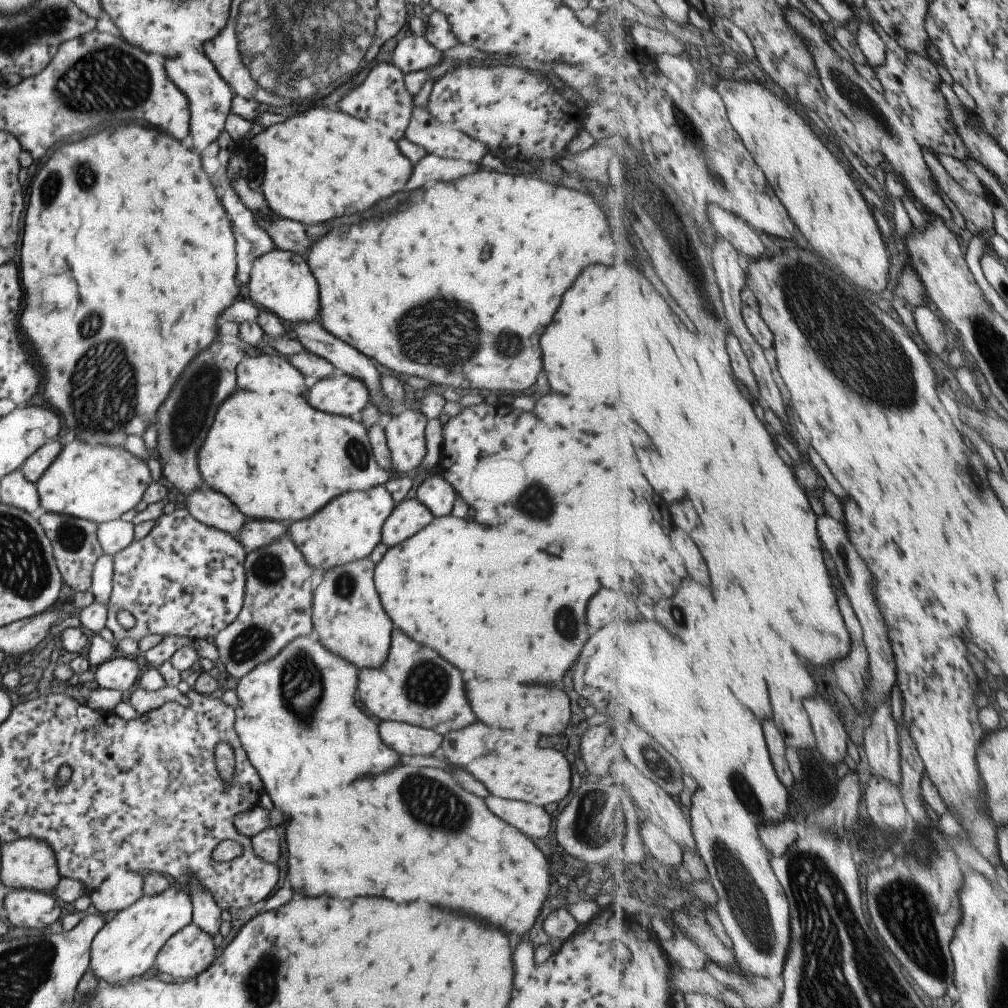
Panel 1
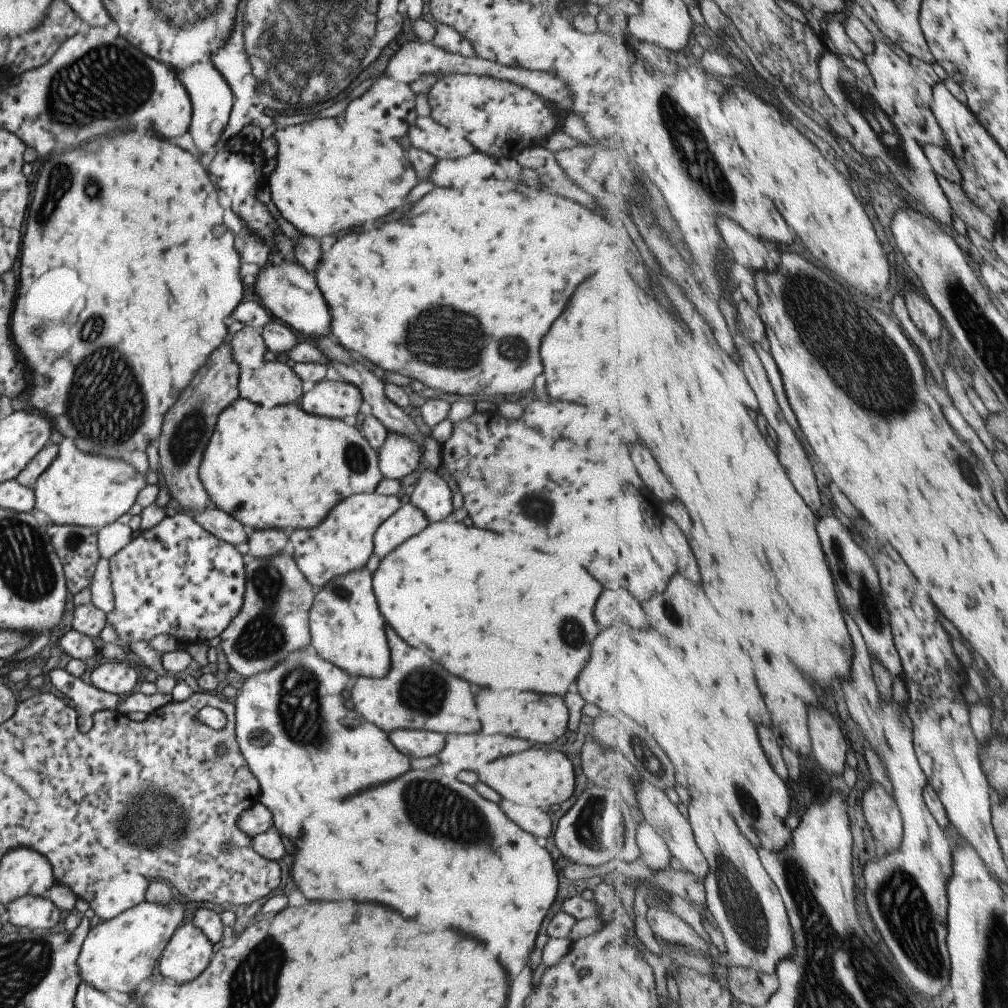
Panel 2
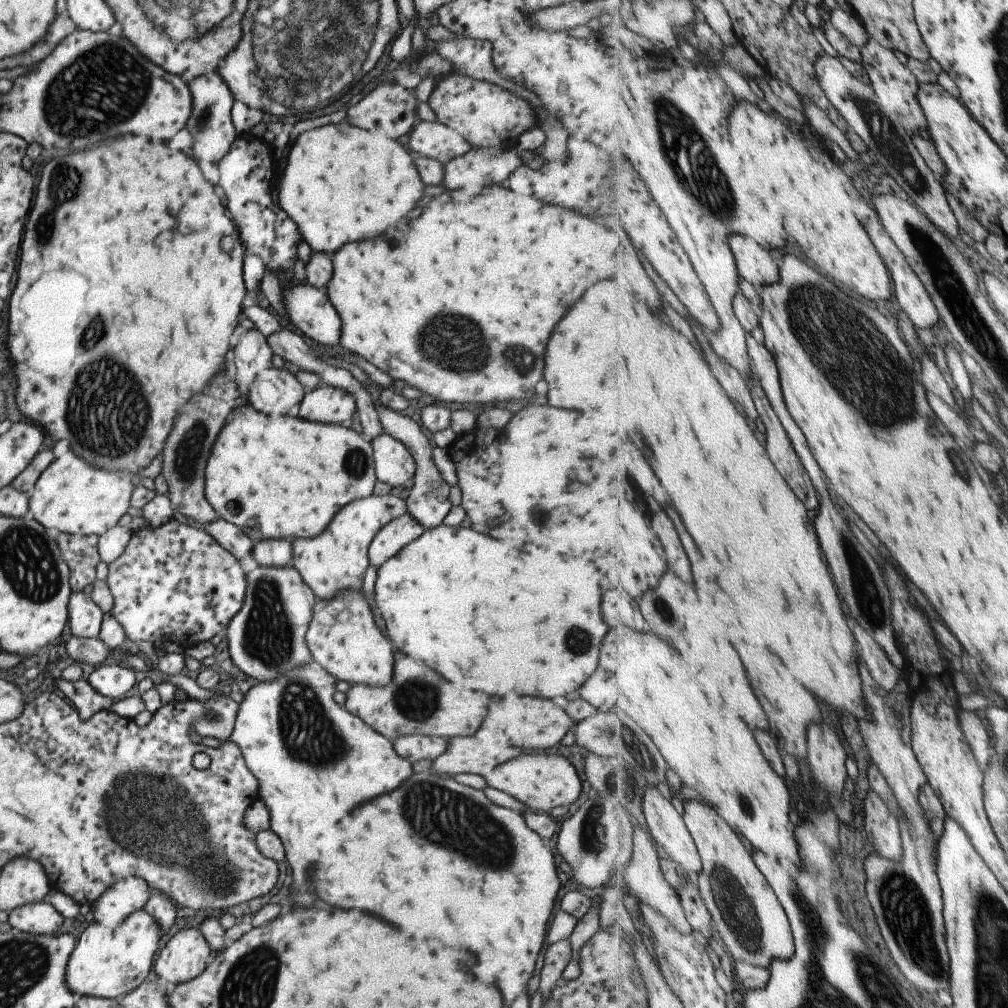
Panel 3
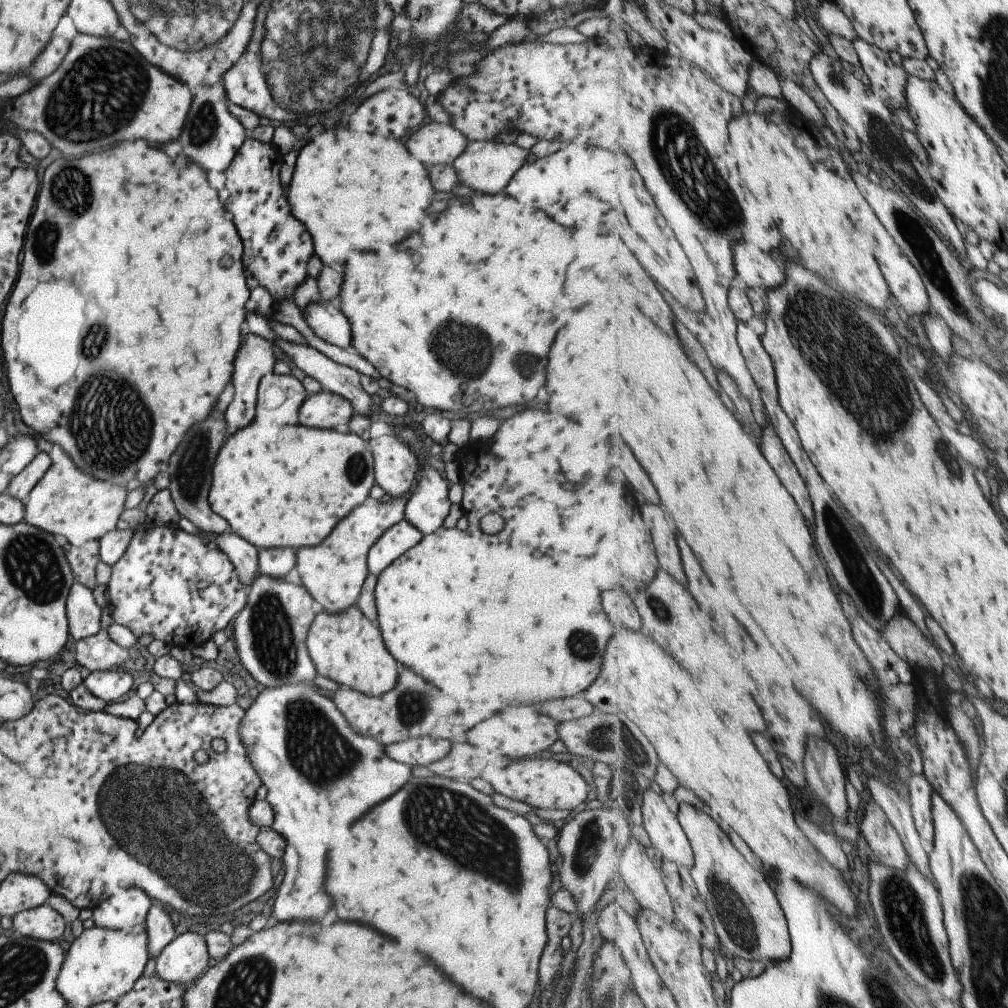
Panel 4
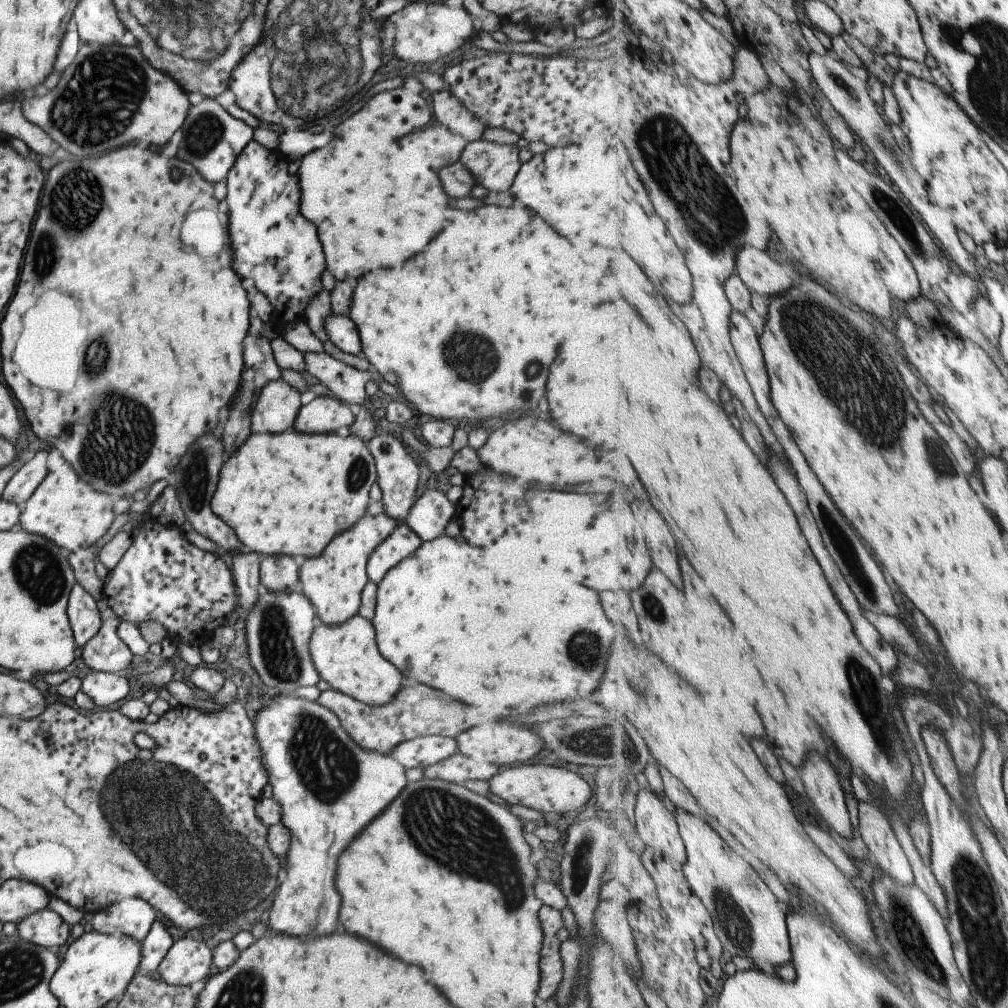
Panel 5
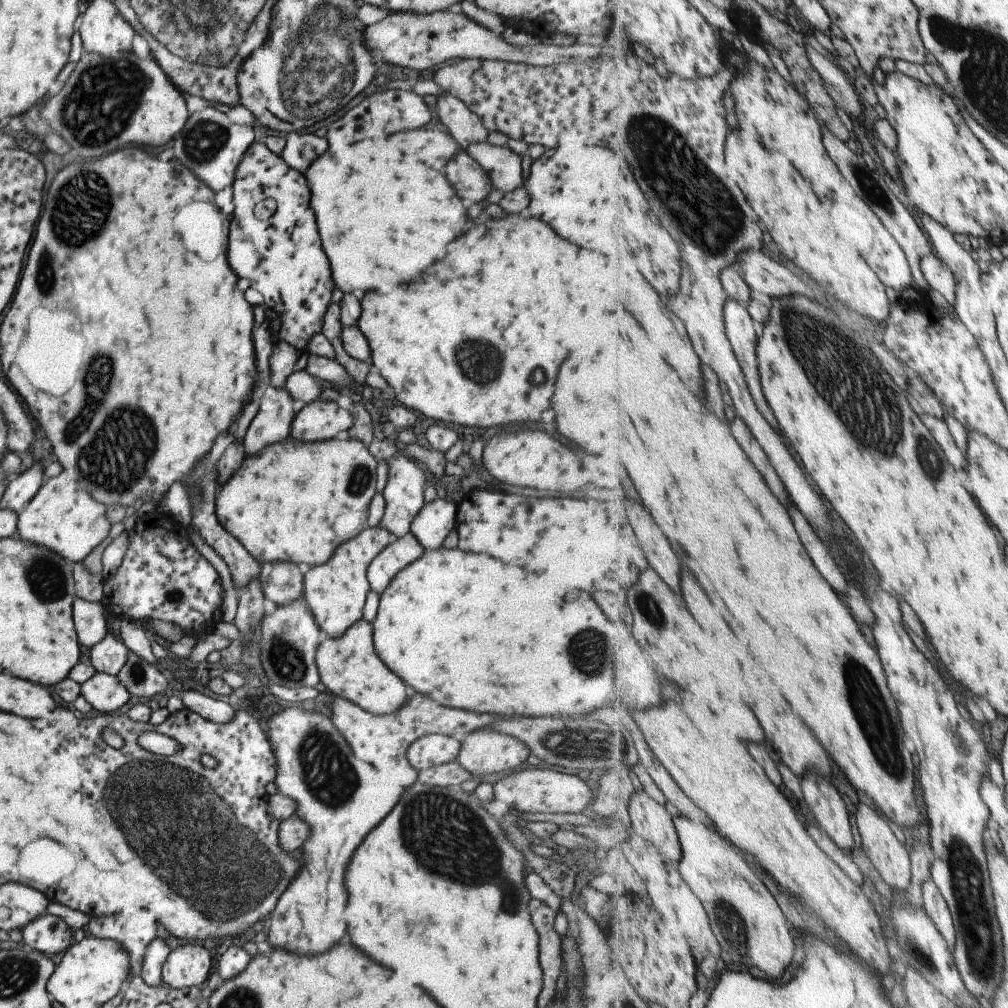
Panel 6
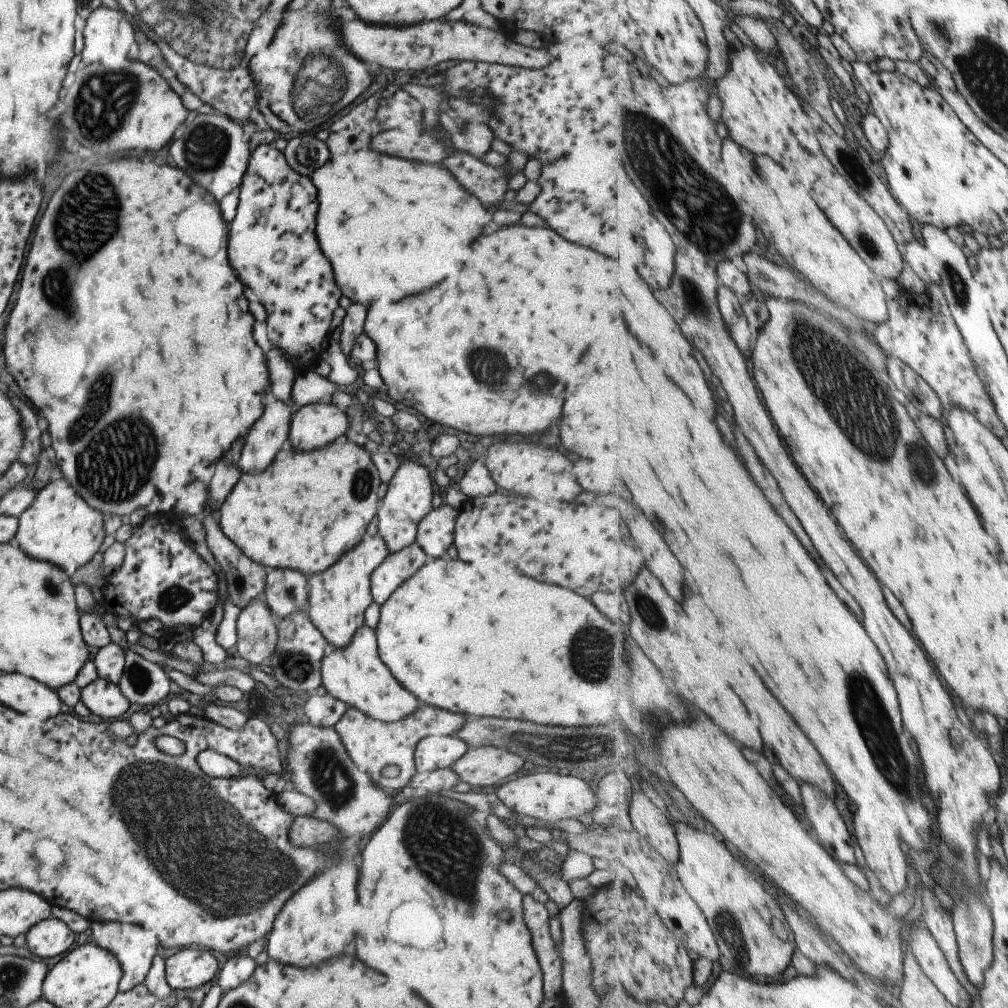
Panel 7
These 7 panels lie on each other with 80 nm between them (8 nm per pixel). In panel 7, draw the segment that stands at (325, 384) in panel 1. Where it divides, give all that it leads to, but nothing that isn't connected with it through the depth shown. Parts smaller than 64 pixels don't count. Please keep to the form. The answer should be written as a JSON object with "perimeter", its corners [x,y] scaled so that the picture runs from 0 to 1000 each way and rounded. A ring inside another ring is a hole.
{"perimeter":[[[314,399],[294,405],[286,421],[287,440],[293,446],[311,446],[330,440],[341,431],[345,415],[328,399]]]}

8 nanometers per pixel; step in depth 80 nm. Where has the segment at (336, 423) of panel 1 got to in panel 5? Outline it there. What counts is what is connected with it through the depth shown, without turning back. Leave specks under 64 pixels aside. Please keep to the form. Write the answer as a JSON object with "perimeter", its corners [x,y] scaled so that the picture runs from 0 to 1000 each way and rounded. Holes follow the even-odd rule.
{"perimeter":[[[299,429],[247,431],[227,452],[223,450],[208,494],[208,505],[225,519],[241,543],[257,551],[312,553],[330,532],[362,509],[370,478],[373,478],[371,454],[361,437],[354,433]]]}

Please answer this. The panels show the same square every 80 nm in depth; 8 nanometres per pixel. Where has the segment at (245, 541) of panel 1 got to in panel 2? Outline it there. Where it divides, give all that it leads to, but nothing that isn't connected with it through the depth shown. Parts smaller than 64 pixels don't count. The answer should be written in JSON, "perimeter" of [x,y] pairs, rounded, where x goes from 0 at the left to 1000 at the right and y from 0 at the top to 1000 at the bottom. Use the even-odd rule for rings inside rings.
{"perimeter":[[[279,525],[247,526],[242,547],[251,553],[272,551],[286,544],[286,528]]]}

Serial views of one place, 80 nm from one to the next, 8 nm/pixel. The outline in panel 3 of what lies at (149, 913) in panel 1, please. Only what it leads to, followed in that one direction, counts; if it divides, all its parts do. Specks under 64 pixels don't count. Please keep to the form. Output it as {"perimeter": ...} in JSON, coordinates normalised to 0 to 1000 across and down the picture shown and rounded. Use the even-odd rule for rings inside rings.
{"perimeter":[[[134,903],[113,922],[97,916],[84,918],[68,946],[64,958],[64,976],[77,988],[113,991],[127,986],[146,971],[150,952],[158,941],[160,921],[143,903]]]}

